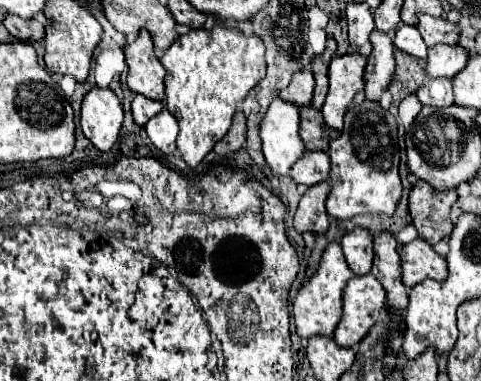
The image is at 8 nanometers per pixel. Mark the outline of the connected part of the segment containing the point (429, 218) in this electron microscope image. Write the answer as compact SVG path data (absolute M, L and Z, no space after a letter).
M416 181L416 185L410 191L408 209L412 225L416 227L420 239L424 239L430 245L436 245L450 233L450 207L456 199L456 189L434 193L430 185L426 185L424 181Z

